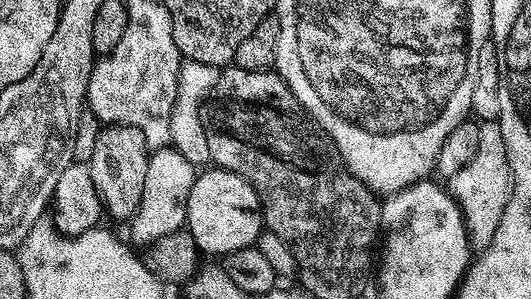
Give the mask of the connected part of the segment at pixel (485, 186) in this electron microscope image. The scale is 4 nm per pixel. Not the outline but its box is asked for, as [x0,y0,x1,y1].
[447,121,513,250]

